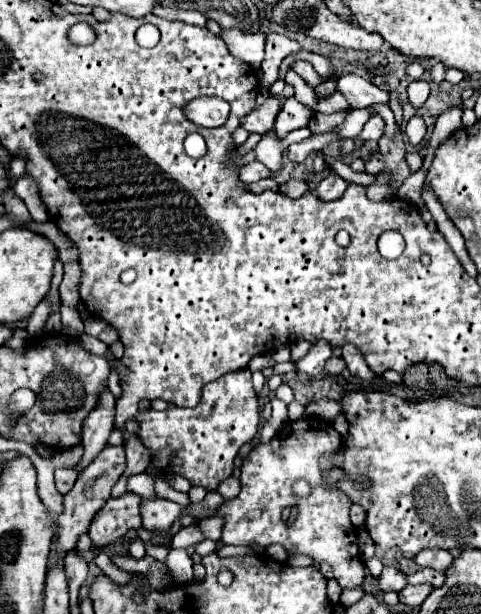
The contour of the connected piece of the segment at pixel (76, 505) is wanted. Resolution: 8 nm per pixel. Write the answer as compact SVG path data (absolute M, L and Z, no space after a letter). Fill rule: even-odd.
M106 445L98 453L98 457L78 475L78 481L74 483L74 487L64 495L64 511L62 515L58 515L58 547L60 547L58 553L68 553L70 549L76 547L80 535L88 533L94 515L102 509L106 499L110 497L110 491L120 479L120 475L124 473L124 469L126 469L124 447Z

